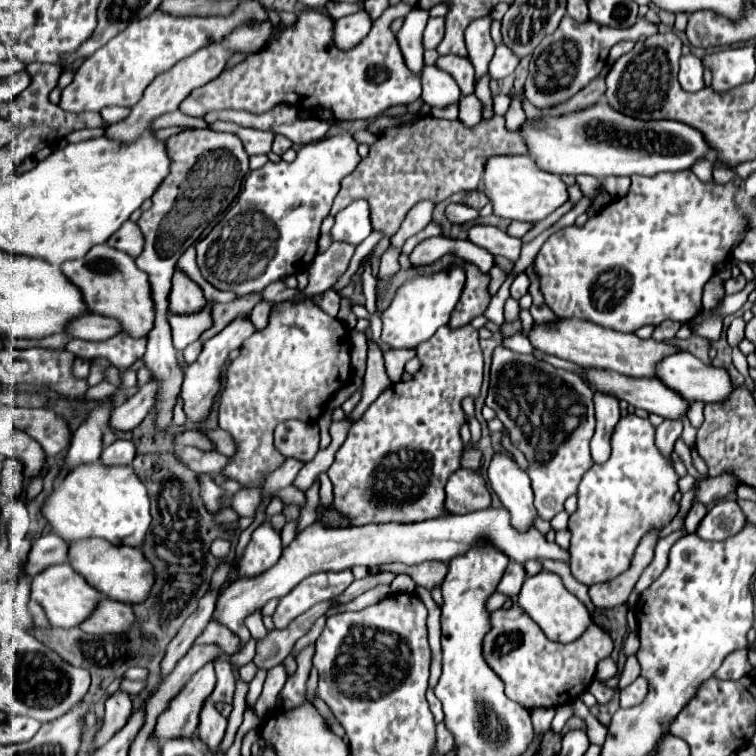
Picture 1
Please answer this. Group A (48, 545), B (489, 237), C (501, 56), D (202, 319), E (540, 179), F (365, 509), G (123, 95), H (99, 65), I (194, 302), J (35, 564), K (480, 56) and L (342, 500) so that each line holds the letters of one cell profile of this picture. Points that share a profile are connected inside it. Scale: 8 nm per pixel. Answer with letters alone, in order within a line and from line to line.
A J
B
C
D
E
F L
G H
I
K

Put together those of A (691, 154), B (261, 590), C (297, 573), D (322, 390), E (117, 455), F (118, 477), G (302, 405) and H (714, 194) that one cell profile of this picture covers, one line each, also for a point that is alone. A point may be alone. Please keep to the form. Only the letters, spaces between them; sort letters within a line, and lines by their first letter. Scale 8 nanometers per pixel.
A
B C
D G
E
F
H

